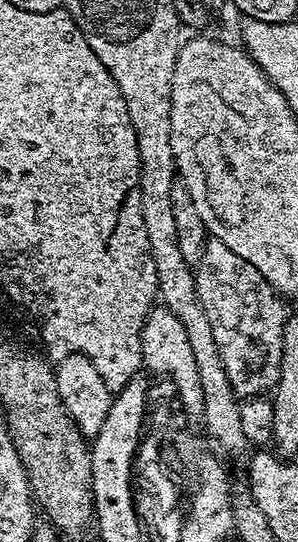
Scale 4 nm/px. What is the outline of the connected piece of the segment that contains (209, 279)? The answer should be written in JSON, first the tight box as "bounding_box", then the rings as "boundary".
{"bounding_box":[194,246,281,400],"boundary":[[[220,246],[219,251],[205,249],[194,264],[195,289],[201,309],[209,319],[213,331],[213,341],[219,354],[219,364],[223,366],[225,377],[240,400],[263,397],[279,382],[281,365],[281,326],[280,316],[270,315],[259,295],[272,294],[271,287],[245,261],[237,257],[229,248]]]}

